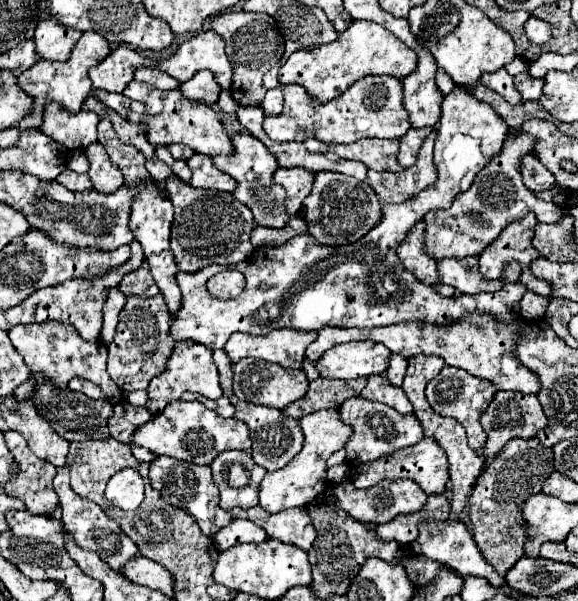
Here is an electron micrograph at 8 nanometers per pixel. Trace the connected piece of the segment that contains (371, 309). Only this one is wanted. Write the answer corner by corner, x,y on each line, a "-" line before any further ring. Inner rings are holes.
456,86
442,102
442,118
440,118
438,136
434,142
434,164
438,170
438,182
434,186
430,186
428,190
420,192
416,198
412,198
400,206
382,204
384,220
380,222
380,226
372,228
370,234
366,234
362,240
358,240
354,244
322,246
322,244
316,244
316,240
310,234
302,234
302,236
292,238
290,242
286,242
280,248
262,246
262,248
254,250
254,256
240,262
238,266
232,266
232,268
238,268
242,274
246,274
246,288
234,300
216,300
210,296
210,292
206,288
208,278
226,266
211,264
196,272
178,272
176,278
178,278
178,286
182,290
184,302
180,306
180,312
172,318
172,338
174,340
192,338
192,340
208,346
210,350
218,350
224,348
226,340
234,332
264,336
276,328
292,328
292,330
308,332
308,330
320,330
324,326
376,328
376,326
388,326
394,322
410,322
410,320
452,322
452,318
460,318
460,314
468,314
468,310
484,310
504,322
516,320
520,316
520,300
522,300
524,292
528,290
524,284
506,284
502,290
498,290
494,294
482,292
482,294
474,294
474,296
460,294
456,298
446,298
446,296
438,294
434,290
434,286
422,284
412,272
408,272
396,254
396,248
400,246
406,232
414,226
416,220
424,218
424,214
428,210
448,208
454,202
456,194
470,188
474,176
482,170
482,166
488,164
500,152
506,132
508,132
508,124
492,110
490,104
484,104
484,102
472,98
472,94
468,94
466,90
-
378,284
380,284
380,288
396,288
396,298
386,294
386,298
382,300
382,296
378,294

